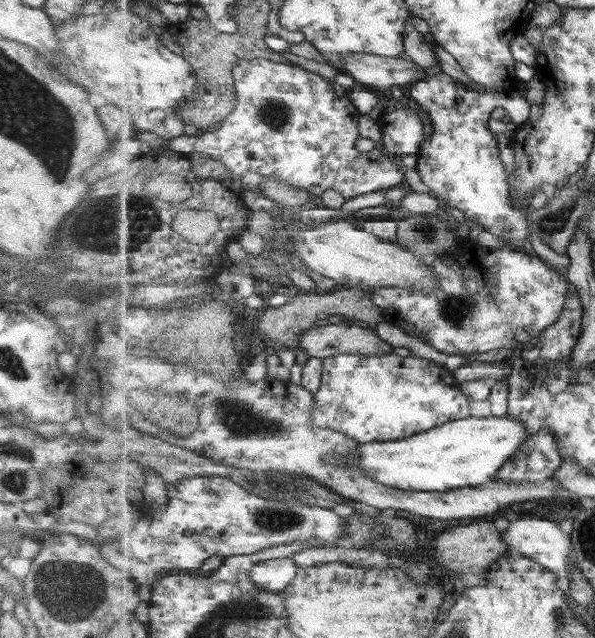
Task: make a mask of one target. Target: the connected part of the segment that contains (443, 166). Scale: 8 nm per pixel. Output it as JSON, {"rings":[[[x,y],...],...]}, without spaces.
{"rings":[[[435,80],[415,82],[408,94],[408,101],[425,111],[432,123],[433,132],[421,144],[418,164],[415,167],[422,182],[443,203],[461,210],[466,217],[482,224],[485,230],[500,236],[504,242],[519,247],[530,246],[527,239],[527,235],[531,232],[528,224],[529,208],[514,195],[514,187],[509,180],[511,175],[500,158],[500,143],[497,141],[496,134],[489,129],[489,119],[495,109],[503,108],[514,117],[516,122],[529,120],[531,103],[519,91],[479,93],[464,83],[457,81],[443,83]]]}

